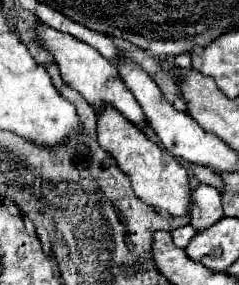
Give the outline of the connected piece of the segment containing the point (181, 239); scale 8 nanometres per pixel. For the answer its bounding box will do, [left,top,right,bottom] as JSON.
[173,224,197,248]

